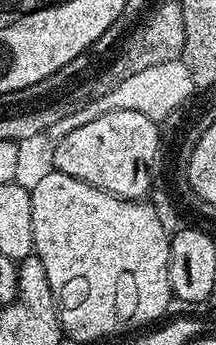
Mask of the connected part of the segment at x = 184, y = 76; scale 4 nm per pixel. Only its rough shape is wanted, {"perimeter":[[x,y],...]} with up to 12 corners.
{"perimeter":[[182,59],[141,70],[54,123],[52,141],[109,114],[163,122],[195,89]]}

